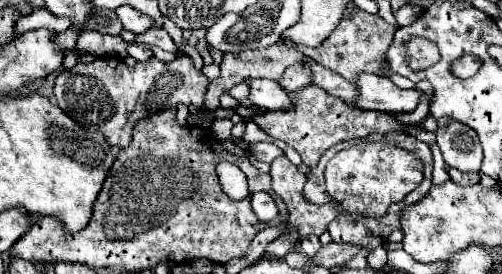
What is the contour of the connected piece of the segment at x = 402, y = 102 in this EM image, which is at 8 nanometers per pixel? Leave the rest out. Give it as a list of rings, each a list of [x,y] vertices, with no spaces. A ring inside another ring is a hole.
[[[372,73],[366,77],[358,77],[356,83],[360,87],[358,107],[362,109],[374,109],[374,111],[386,111],[386,113],[402,113],[402,111],[410,113],[426,97],[418,89],[404,91],[396,87],[390,79],[378,77]]]

